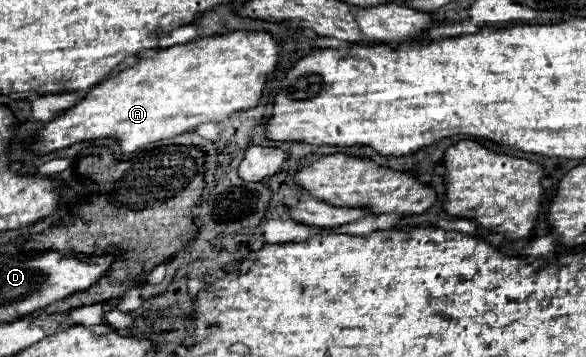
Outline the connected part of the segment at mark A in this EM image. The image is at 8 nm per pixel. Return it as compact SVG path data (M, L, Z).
M234 30L228 34L196 38L192 42L176 44L166 50L156 50L154 56L140 58L134 66L110 76L106 82L100 82L84 96L84 100L80 100L80 104L76 104L66 114L48 122L40 130L40 136L32 146L32 150L36 154L46 154L72 146L76 142L112 136L120 142L122 154L132 154L138 148L144 148L158 140L190 132L204 122L222 122L232 114L246 112L258 106L264 86L268 84L268 78L276 70L280 52L282 52L282 42L264 30L258 32Z

